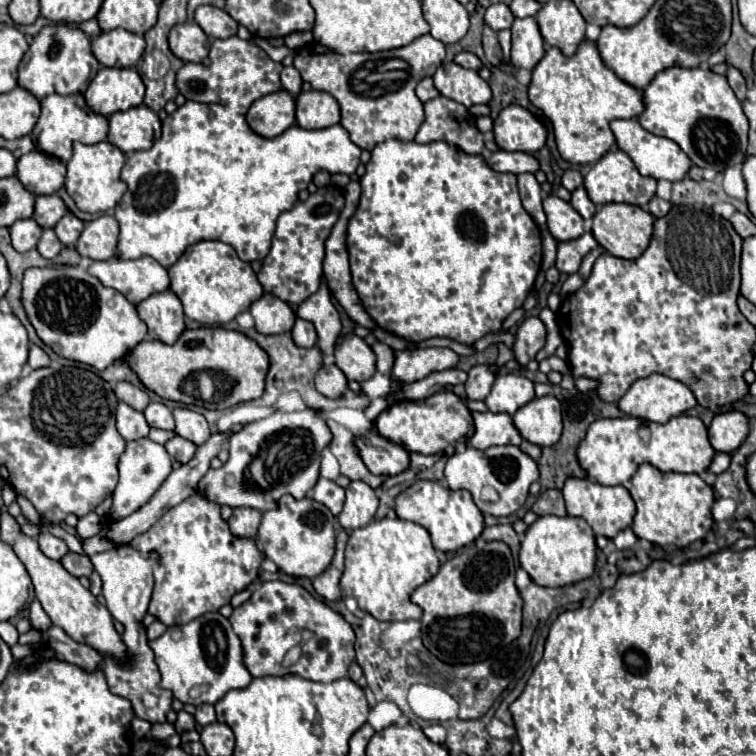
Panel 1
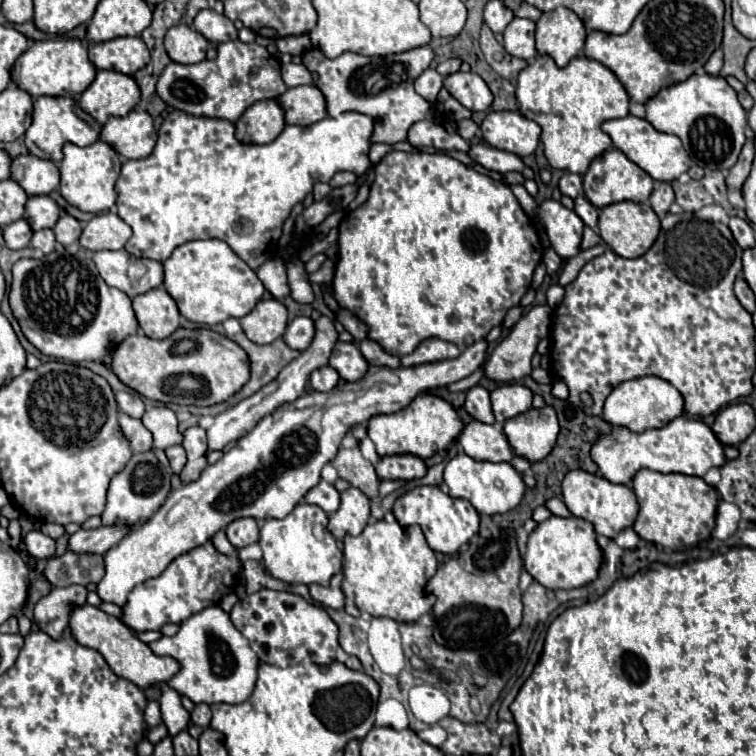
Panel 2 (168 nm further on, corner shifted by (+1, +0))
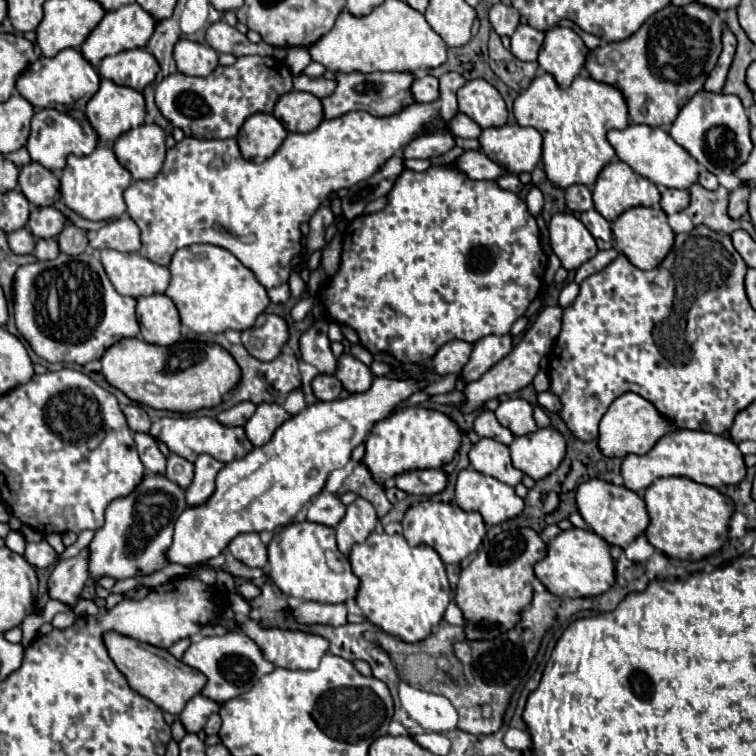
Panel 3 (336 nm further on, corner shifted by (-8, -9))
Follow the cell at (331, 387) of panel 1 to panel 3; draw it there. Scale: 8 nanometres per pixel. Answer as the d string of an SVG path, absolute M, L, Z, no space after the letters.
M318 374L314 380L312 380L312 390L314 390L314 396L322 402L330 402L330 400L336 400L338 394L342 392L342 384L336 376L328 376L328 374Z

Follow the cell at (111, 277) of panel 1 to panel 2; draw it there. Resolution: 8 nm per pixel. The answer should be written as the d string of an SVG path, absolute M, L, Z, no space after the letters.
M125 249L99 251L93 255L93 263L107 285L117 287L131 299L163 285L163 265L153 259L139 259Z

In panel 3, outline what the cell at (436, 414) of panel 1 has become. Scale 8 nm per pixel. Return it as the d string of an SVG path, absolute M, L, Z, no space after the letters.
M402 408L394 410L388 418L376 422L376 426L370 430L364 442L366 452L362 462L370 470L372 478L378 484L384 484L388 478L410 470L442 468L454 458L456 450L460 448L460 438L460 428L446 414L426 408Z

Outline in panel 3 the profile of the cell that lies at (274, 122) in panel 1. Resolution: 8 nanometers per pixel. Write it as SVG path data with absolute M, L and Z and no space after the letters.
M252 114L240 128L236 140L246 160L264 162L286 138L286 128L272 114Z

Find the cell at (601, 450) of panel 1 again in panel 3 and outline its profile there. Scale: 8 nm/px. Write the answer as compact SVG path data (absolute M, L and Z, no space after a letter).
M670 430L664 434L656 446L644 456L626 456L622 462L622 478L624 486L632 492L640 492L648 488L654 480L662 476L686 476L694 482L718 488L738 484L746 476L744 456L738 446L722 436L710 432L694 432L694 430Z

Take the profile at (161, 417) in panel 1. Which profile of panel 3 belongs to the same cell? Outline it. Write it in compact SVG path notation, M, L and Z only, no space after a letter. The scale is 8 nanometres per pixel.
M190 416L190 418L160 418L152 424L150 434L158 440L162 440L170 452L186 458L188 462L196 462L200 454L210 454L220 462L232 462L238 458L244 458L248 452L254 450L252 442L246 438L242 426L226 426L218 422L216 418L206 416Z

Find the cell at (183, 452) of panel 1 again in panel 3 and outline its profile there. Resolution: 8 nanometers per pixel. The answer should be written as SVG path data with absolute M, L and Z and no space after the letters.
M176 454L168 456L168 470L166 470L168 480L176 482L182 490L186 490L192 482L192 476L194 476L194 464L190 464L188 460L184 460Z

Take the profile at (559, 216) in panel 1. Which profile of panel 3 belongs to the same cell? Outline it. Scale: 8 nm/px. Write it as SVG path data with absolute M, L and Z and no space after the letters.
M554 214L548 230L552 250L566 270L580 268L598 252L596 240L574 214Z

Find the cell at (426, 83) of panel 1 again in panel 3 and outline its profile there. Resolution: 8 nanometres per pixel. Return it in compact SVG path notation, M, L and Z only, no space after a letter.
M422 72L422 76L418 76L412 82L412 96L416 98L416 102L432 102L440 96L438 92L438 80L434 76L430 76L428 72Z

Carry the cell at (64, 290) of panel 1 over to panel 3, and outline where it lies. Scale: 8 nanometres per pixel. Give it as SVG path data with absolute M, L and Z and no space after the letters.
M64 252L58 254L56 260L50 262L34 262L24 264L16 270L14 276L14 318L18 332L28 340L32 350L56 364L56 362L72 362L72 364L88 364L92 360L100 360L108 346L116 344L122 338L136 336L140 332L136 312L136 300L130 296L122 296L114 290L108 280L104 266L98 258L90 254L68 256Z

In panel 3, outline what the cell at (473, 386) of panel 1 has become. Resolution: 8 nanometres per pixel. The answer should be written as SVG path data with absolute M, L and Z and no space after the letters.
M480 412L474 422L474 430L480 438L492 438L492 440L498 440L506 446L510 446L514 440L514 434L496 422L494 412Z

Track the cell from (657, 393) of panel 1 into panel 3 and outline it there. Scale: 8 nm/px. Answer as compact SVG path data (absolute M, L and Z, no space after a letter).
M628 392L628 394L622 394L620 398L616 398L610 404L610 408L606 410L606 414L602 416L598 448L608 458L624 458L628 454L642 456L648 450L652 450L652 446L670 430L672 430L672 422L662 418L660 412L648 400L640 398L638 394Z

